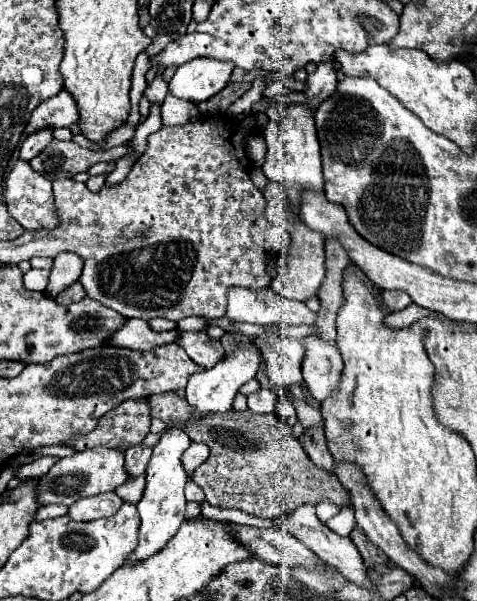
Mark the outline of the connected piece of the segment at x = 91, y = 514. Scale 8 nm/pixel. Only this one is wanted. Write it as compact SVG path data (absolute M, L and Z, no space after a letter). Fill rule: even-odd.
M116 493L84 497L70 507L68 517L72 517L74 521L94 521L102 517L112 517L122 507L122 503L124 501Z

